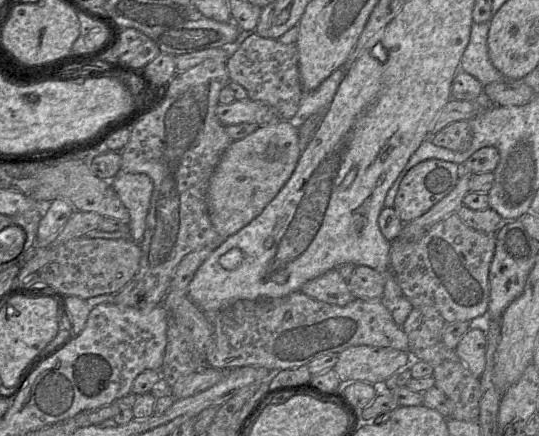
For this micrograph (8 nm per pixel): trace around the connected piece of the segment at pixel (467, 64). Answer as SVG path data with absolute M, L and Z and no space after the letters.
M489 22L474 23L468 45L461 57L459 71L463 70L485 86L503 78L512 80L501 74L491 63L488 55Z

